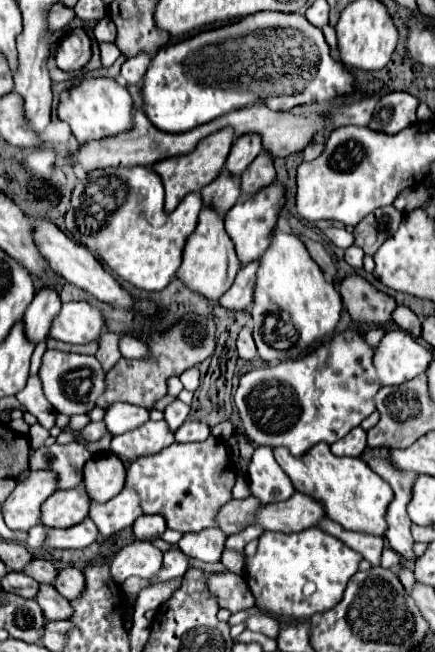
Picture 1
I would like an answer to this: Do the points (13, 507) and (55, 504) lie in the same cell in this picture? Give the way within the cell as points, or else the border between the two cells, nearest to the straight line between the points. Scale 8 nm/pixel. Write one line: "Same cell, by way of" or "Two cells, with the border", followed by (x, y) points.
Two cells, with the border (40, 524), (40, 507), (42, 503), (58, 489)

